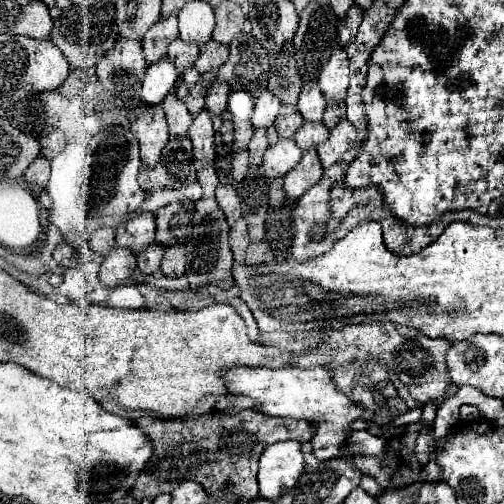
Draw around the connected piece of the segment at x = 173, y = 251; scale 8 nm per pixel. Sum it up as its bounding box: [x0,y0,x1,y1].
[161,244,185,276]

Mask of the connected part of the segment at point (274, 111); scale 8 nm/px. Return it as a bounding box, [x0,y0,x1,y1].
[251,90,281,128]

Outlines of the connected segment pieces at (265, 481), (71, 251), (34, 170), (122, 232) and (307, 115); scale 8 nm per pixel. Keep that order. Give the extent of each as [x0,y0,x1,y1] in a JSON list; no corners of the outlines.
[[259,440,303,500],[53,242,77,266],[23,156,49,194],[117,212,155,254],[297,80,325,120]]

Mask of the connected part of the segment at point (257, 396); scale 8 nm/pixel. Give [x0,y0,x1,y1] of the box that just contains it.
[221,366,363,460]

